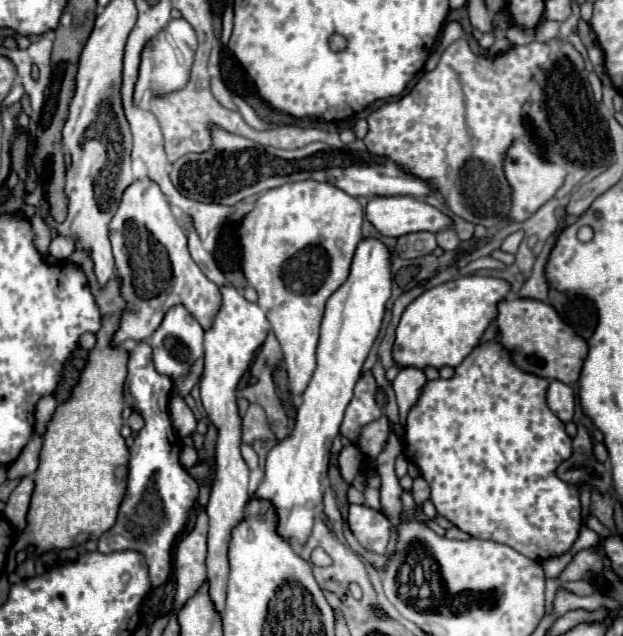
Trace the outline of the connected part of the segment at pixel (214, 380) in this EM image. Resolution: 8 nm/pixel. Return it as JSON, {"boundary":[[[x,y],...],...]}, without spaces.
{"boundary":[[[222,286],[222,304],[216,312],[210,328],[204,332],[204,372],[200,378],[200,398],[202,406],[208,412],[210,422],[218,428],[218,440],[216,440],[216,462],[218,462],[218,482],[212,486],[210,502],[206,506],[206,514],[210,518],[210,530],[208,530],[208,556],[206,556],[206,568],[208,568],[208,596],[212,600],[212,606],[218,614],[224,610],[226,600],[226,582],[228,582],[228,540],[230,530],[242,520],[242,510],[248,502],[248,466],[242,460],[240,454],[240,416],[236,408],[236,386],[242,378],[242,374],[248,370],[250,362],[254,360],[256,350],[266,340],[266,334],[270,330],[270,322],[266,320],[264,310],[242,296],[232,286]]]}

